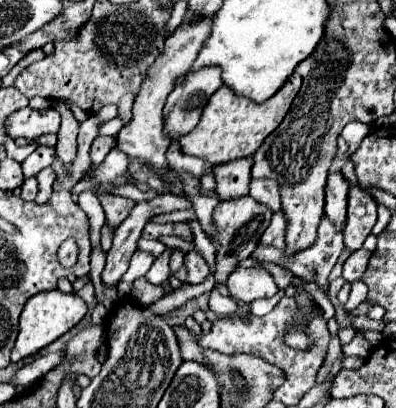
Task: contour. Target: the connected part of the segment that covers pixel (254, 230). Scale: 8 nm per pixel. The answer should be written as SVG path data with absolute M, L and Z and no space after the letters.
M245 195L241 199L235 201L221 201L215 211L213 211L213 223L215 223L215 233L207 235L211 241L217 241L219 247L215 247L215 281L217 283L225 283L227 277L237 269L239 261L247 259L253 249L257 247L259 237L263 235L263 231L267 229L269 221L271 221L271 211L263 205L257 203L253 197Z

